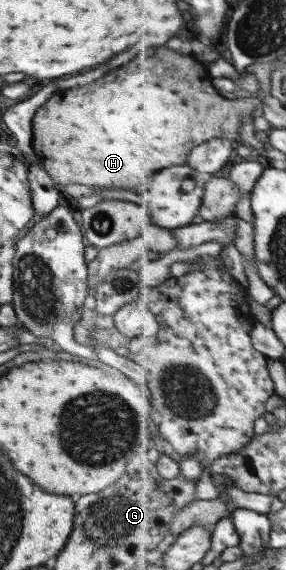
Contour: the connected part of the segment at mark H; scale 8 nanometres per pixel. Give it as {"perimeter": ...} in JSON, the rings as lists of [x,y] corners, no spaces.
{"perimeter":[[[163,49],[163,53],[159,53],[159,57],[151,57],[151,61],[147,61],[147,57],[139,57],[139,61],[111,69],[89,85],[57,91],[31,119],[33,139],[30,144],[33,153],[55,186],[79,183],[92,188],[133,187],[133,183],[141,181],[141,177],[147,177],[149,181],[149,177],[161,169],[185,165],[191,150],[217,137],[239,138],[239,129],[243,125],[241,119],[245,115],[253,118],[260,114],[259,96],[227,99],[219,93],[219,89],[215,89],[215,77],[209,72],[199,58]]]}

